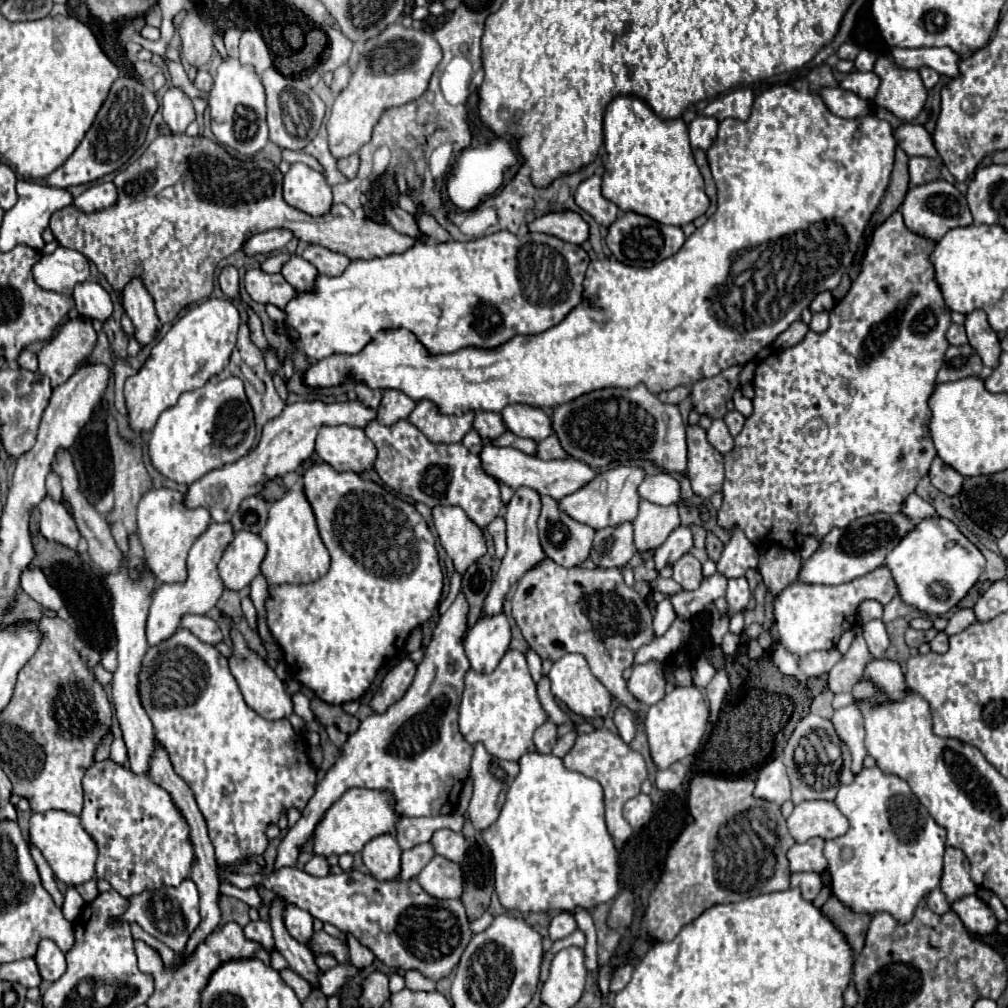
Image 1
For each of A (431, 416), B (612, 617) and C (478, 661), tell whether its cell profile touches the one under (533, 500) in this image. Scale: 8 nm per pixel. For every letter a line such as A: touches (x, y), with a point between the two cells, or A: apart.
A: apart
B: touches (527, 570)
C: touches (491, 616)

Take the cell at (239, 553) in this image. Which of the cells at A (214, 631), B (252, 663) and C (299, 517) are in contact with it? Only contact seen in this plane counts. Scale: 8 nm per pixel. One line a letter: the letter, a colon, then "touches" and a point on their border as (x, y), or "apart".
A: apart
B: apart
C: touches (265, 553)

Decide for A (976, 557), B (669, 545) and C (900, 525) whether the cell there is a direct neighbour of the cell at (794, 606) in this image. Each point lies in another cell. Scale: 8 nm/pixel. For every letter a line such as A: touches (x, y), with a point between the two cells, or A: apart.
A: touches (892, 577)
B: apart
C: touches (842, 582)

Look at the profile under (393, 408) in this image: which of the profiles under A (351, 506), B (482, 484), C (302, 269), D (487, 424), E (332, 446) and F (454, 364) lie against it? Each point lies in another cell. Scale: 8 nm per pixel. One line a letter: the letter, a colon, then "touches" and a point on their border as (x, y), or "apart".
A: apart
B: touches (390, 424)
C: apart
D: apart
E: apart
F: touches (401, 392)

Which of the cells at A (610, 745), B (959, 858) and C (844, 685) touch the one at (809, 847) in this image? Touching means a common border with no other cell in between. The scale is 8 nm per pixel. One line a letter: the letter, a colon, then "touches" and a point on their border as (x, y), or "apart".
A: apart
B: apart
C: apart

